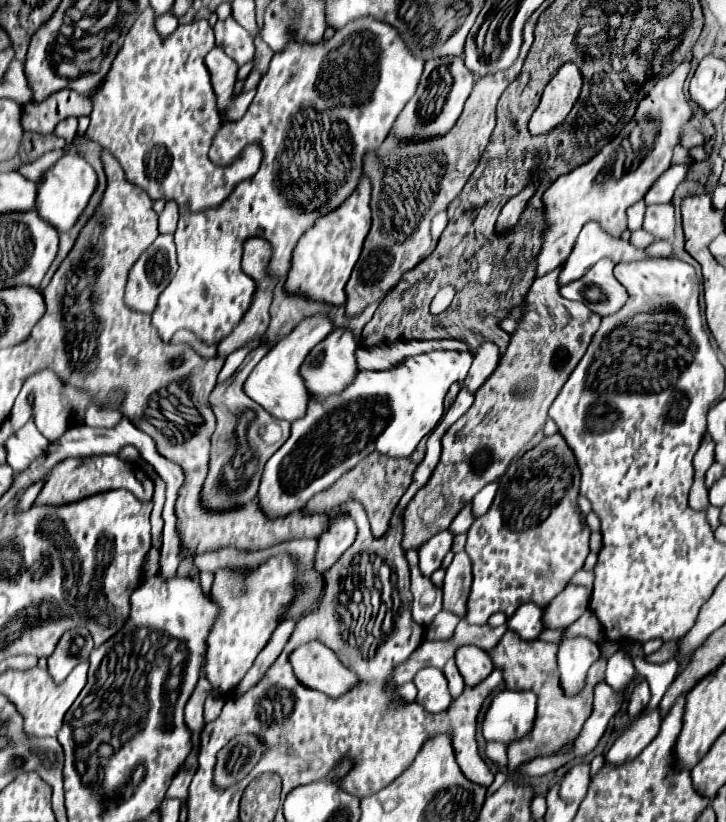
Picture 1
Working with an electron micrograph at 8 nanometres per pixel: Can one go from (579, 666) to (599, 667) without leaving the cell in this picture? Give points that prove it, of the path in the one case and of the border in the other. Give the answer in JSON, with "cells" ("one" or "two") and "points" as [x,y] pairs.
{"cells":"two","points":[[578,694],[584,692],[584,688],[587,687],[589,669],[599,659],[601,655]]}

